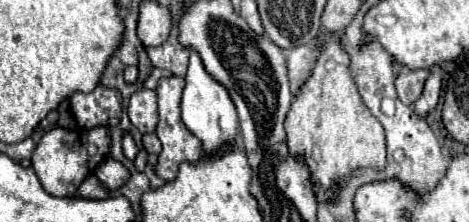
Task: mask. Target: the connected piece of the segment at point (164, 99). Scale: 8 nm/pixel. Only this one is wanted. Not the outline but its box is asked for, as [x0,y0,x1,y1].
[154,76,202,182]

